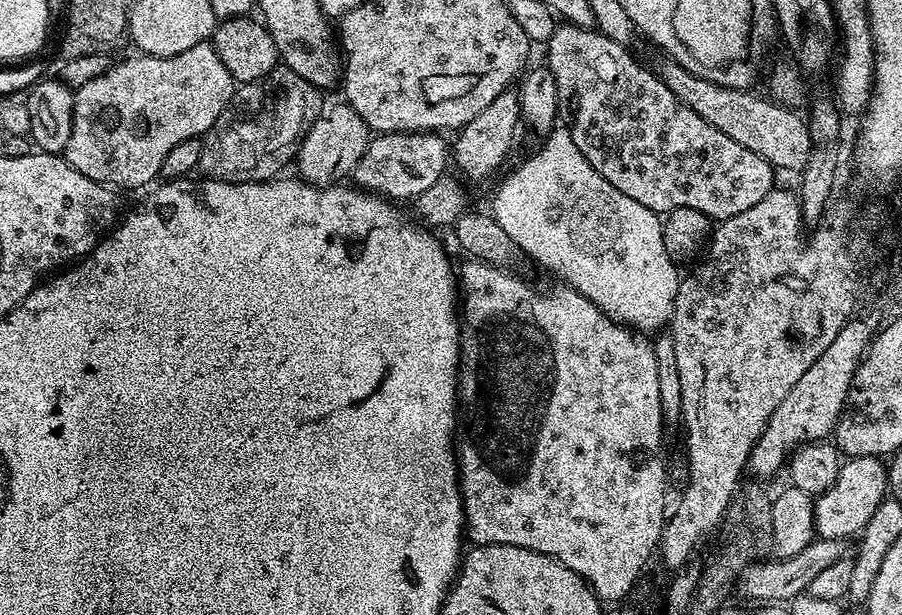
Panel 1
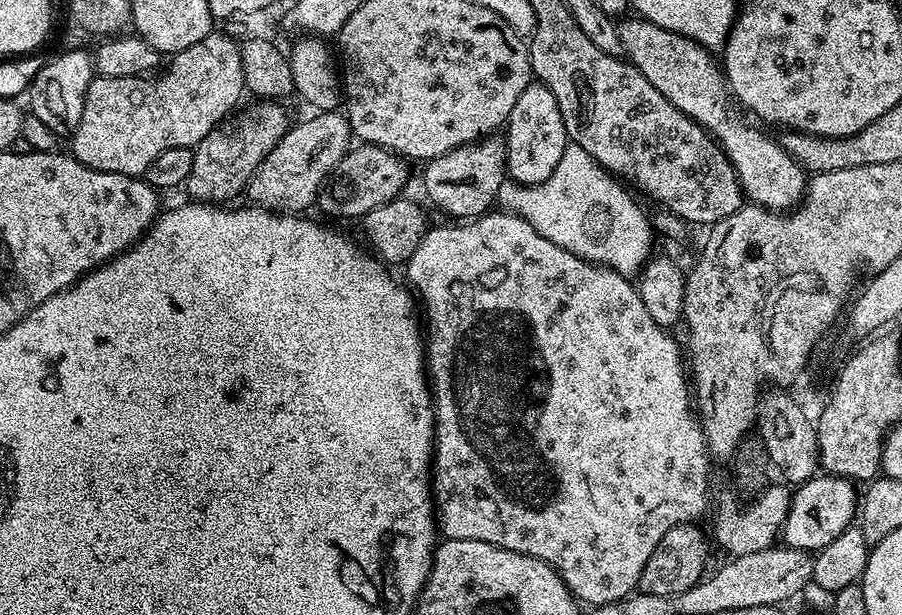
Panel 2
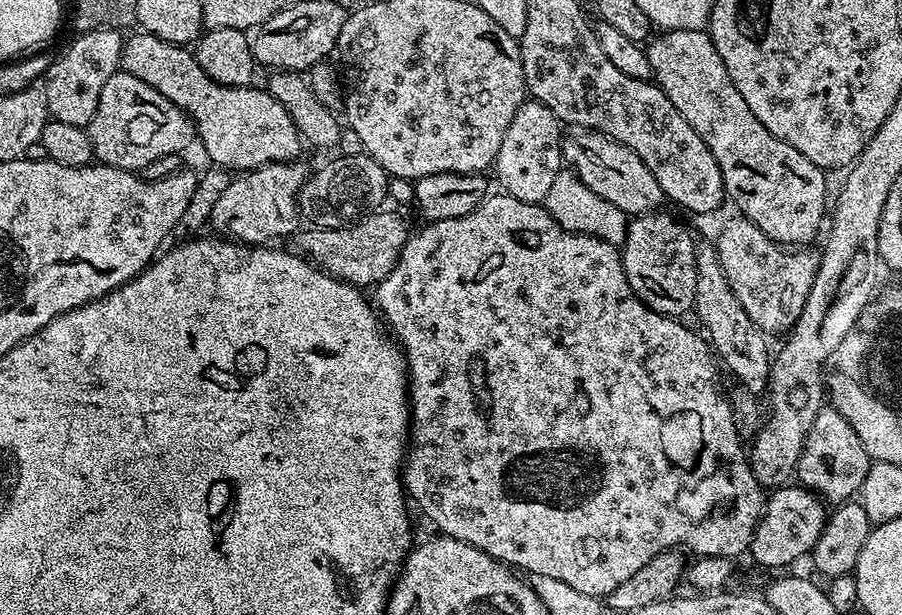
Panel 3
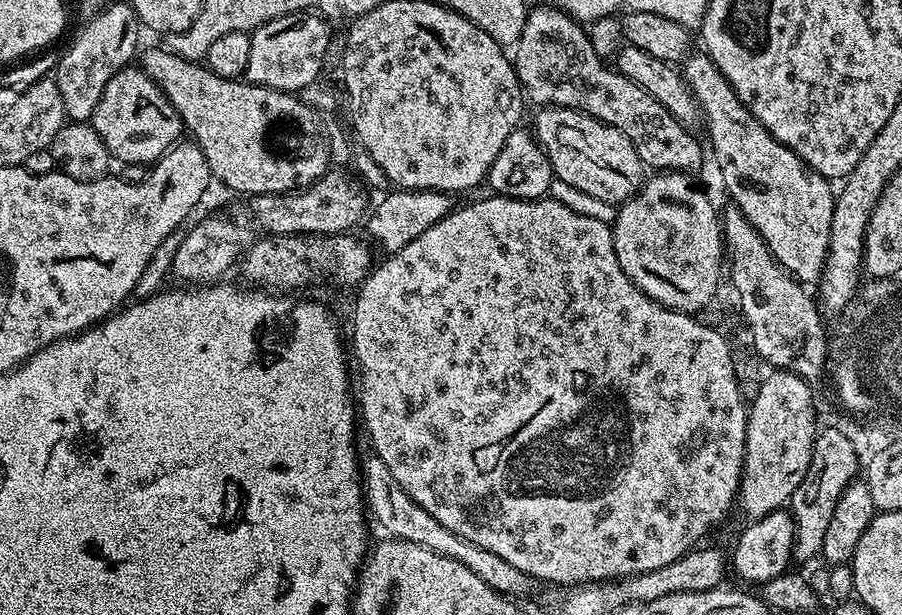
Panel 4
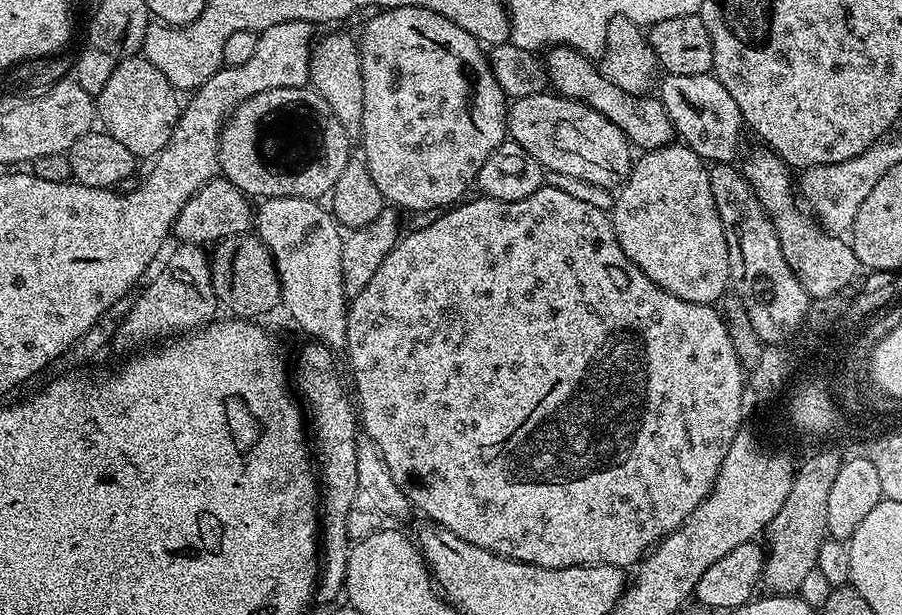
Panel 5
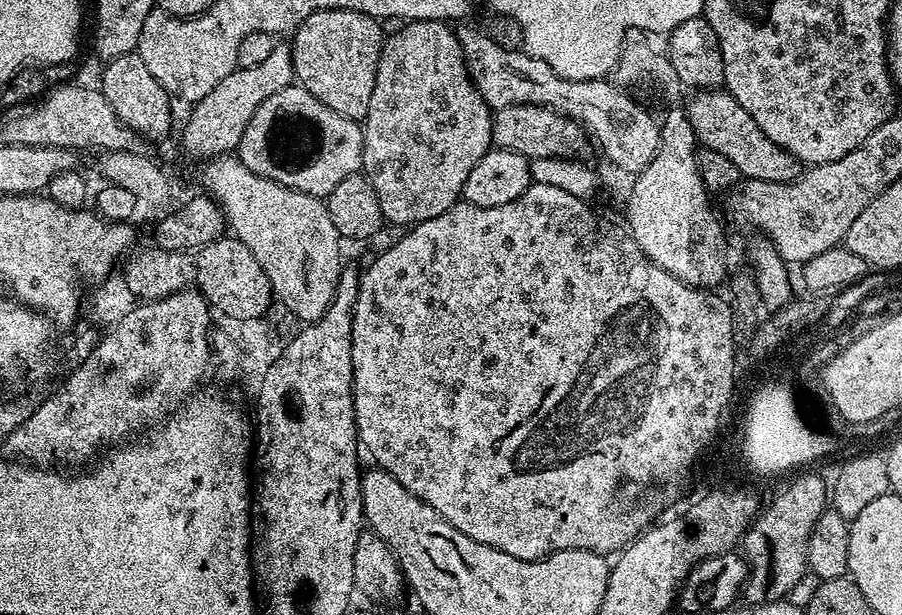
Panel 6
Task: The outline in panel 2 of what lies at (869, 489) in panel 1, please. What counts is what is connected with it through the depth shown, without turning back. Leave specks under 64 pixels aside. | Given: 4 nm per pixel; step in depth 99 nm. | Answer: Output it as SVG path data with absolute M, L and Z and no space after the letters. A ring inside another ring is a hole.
M817 474L792 492L790 510L786 514L782 540L789 548L797 548L809 554L830 546L834 538L853 527L858 516L858 488L843 476Z

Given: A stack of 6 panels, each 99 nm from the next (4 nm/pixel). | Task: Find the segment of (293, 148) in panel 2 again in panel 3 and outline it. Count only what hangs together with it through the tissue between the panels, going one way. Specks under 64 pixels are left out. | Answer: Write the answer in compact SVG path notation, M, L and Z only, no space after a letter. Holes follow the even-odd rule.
M285 162L282 164L263 164L251 172L245 172L229 179L226 190L222 190L218 202L214 202L211 227L216 227L217 233L231 238L241 244L264 246L269 242L276 242L279 236L291 237L301 227L300 191L306 179L306 171L300 162Z

